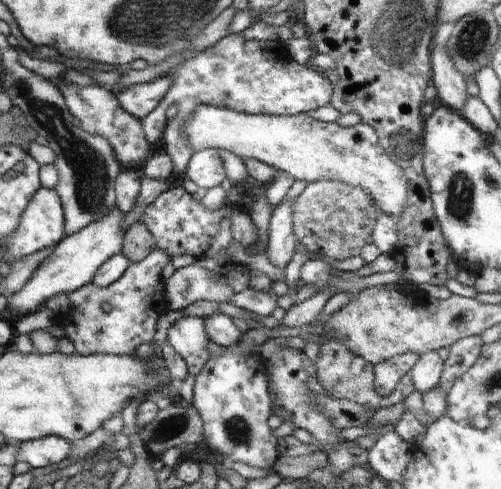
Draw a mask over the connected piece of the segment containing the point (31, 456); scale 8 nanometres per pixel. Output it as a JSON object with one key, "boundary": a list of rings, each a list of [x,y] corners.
{"boundary":[[[56,435],[24,441],[16,446],[21,461],[33,466],[33,471],[44,470],[66,460],[71,454],[73,444]]]}

